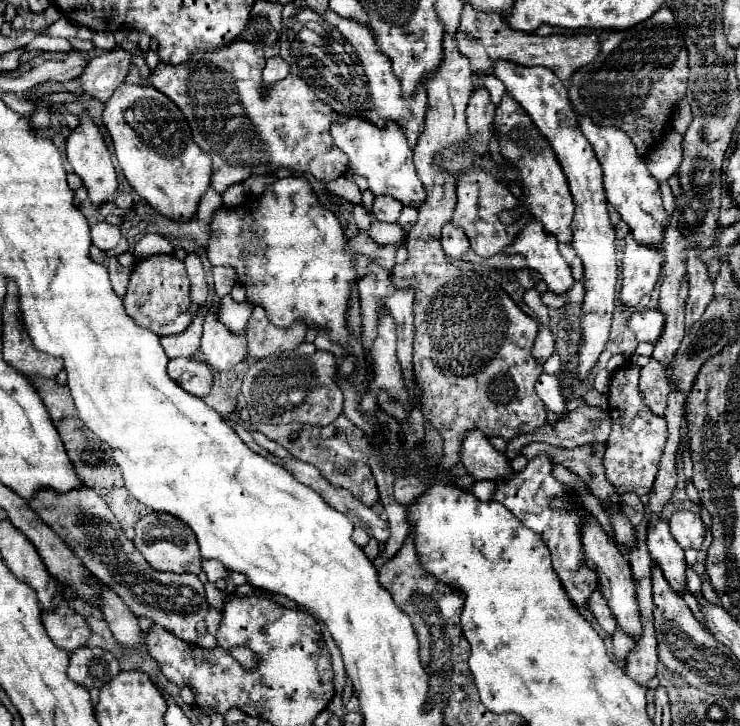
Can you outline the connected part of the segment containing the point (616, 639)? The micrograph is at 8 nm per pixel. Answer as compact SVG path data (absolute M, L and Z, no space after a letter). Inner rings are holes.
M616 628L616 632L612 634L612 642L614 642L614 656L616 656L618 660L624 660L626 654L634 648L632 638L628 638L620 628Z

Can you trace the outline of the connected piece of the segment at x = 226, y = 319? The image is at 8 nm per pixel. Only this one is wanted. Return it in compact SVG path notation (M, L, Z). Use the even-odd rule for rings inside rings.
M230 294L222 298L220 308L218 308L218 318L220 318L220 322L222 322L232 334L238 334L238 336L244 336L250 314L252 314L252 306L250 306L248 302L234 302Z

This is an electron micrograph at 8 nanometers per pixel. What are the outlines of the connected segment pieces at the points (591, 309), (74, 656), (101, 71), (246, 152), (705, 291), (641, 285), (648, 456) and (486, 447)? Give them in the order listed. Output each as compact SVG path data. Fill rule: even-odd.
M494 62L494 76L504 82L506 92L528 112L540 134L546 136L550 142L566 178L570 184L570 192L574 198L576 214L572 222L572 248L580 256L584 264L584 288L586 296L582 302L582 334L584 344L580 348L580 364L578 364L578 378L586 378L590 368L596 364L600 352L608 342L610 320L614 312L614 294L616 294L616 246L614 246L614 226L608 218L608 202L604 196L602 186L602 166L594 158L594 150L590 142L584 138L578 126L578 116L570 106L570 98L566 94L566 86L546 70L544 66L518 66L514 62Z
M78 648L70 654L68 664L68 678L82 688L102 688L106 684L106 666L108 666L108 680L120 672L118 660L102 648Z
M108 50L90 58L76 82L80 82L82 92L106 102L116 86L124 82L130 64L130 54L126 50Z
M236 40L230 46L214 52L196 52L188 62L180 66L160 62L152 72L152 86L164 92L186 116L194 142L202 146L212 158L212 188L216 192L224 192L230 184L246 180L250 174L274 174L276 168L290 168L296 172L312 174L322 182L330 182L348 170L348 158L342 150L336 148L330 136L330 124L338 120L338 114L330 110L308 86L302 78L288 74L282 82L276 82L266 92L262 92L260 76L264 70L266 58L262 48ZM260 154L266 154L264 162L254 162Z
M690 248L688 252L688 284L690 284L690 292L688 292L688 300L686 300L686 328L692 326L692 322L696 322L706 306L712 302L714 298L714 282L708 274L706 264L700 260L700 250Z
M628 234L624 240L626 240L626 248L622 260L620 300L628 300L630 306L636 306L640 304L642 296L654 290L660 278L664 252L662 248L636 242L632 234Z
M624 364L612 372L612 382L608 390L612 434L606 442L604 468L608 482L614 484L618 494L634 492L638 496L644 496L652 490L668 432L666 432L666 420L652 414L650 408L642 402L642 394L638 390L638 374L640 366L634 364Z
M478 430L466 434L460 462L476 480L496 482L498 478L506 478L506 474L514 474L510 460L502 452L498 452Z

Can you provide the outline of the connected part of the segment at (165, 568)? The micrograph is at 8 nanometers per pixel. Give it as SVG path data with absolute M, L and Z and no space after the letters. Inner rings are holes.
M152 512L144 516L136 524L136 536L134 536L136 550L146 558L146 562L160 572L188 572L188 574L200 574L200 550L194 532L176 516L170 516L166 512Z

